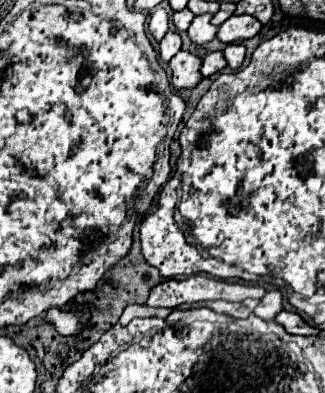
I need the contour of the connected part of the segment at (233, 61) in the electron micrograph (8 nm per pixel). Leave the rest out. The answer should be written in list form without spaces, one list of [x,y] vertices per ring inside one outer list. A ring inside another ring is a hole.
[[[230,44],[230,46],[224,48],[224,58],[228,60],[228,66],[232,70],[236,70],[236,68],[242,66],[244,56],[246,56],[246,46],[244,44]]]

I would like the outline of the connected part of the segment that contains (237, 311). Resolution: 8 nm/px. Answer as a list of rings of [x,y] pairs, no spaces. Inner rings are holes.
[[[224,300],[217,301],[202,301],[192,305],[192,307],[208,307],[216,312],[224,312],[224,314],[230,314],[234,318],[248,318],[254,308],[256,308],[258,300],[244,300],[244,302],[228,302]]]

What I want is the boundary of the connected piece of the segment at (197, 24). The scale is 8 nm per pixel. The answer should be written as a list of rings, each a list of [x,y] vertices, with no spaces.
[[[202,14],[192,20],[192,24],[188,28],[188,36],[194,44],[206,44],[216,36],[218,28],[212,26],[210,20],[212,20],[212,14]]]

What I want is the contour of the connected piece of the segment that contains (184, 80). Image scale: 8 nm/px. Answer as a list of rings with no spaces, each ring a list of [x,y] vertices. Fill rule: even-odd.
[[[180,50],[172,60],[170,60],[170,68],[172,68],[172,86],[174,88],[194,88],[202,76],[200,76],[200,66],[202,60],[190,52]]]

